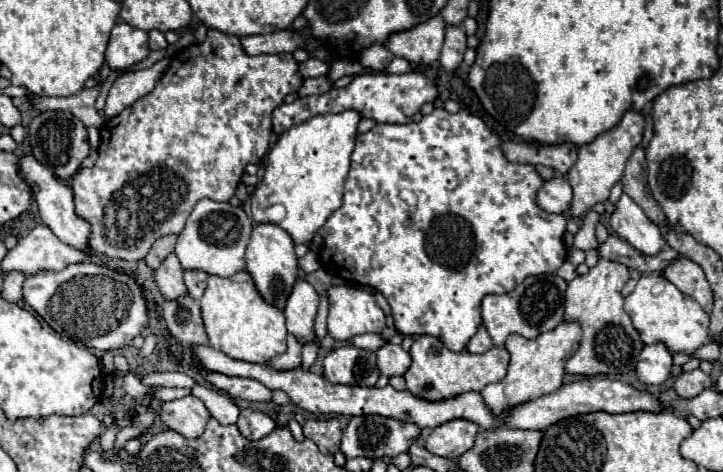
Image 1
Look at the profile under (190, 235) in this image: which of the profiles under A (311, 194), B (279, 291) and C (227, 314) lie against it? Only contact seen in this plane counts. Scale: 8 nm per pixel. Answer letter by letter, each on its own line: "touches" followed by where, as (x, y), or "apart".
A: touches (250, 217)
B: touches (246, 247)
C: touches (227, 276)

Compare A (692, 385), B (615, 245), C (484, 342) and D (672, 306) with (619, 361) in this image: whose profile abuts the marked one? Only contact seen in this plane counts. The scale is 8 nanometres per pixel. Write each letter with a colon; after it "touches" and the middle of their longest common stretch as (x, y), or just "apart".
A: apart
B: touches (617, 262)
C: apart
D: touches (632, 322)

